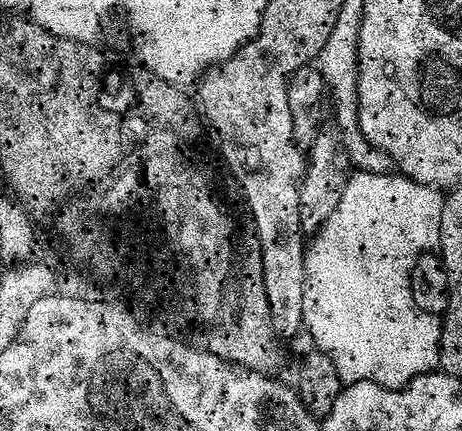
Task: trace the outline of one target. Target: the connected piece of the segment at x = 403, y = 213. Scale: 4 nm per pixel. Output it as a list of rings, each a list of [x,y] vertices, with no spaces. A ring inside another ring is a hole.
[[[355,172],[347,181],[344,191],[340,195],[340,201],[333,209],[325,214],[322,226],[314,238],[309,238],[305,246],[305,257],[303,259],[304,281],[303,281],[303,321],[305,332],[310,332],[310,337],[315,341],[317,348],[330,356],[332,363],[336,363],[338,378],[343,383],[352,381],[374,381],[377,385],[384,385],[388,389],[397,389],[407,385],[414,377],[421,373],[437,370],[440,365],[440,350],[442,347],[442,327],[437,316],[428,311],[412,307],[410,299],[410,272],[413,265],[417,263],[420,256],[429,254],[439,248],[440,239],[440,215],[442,214],[443,194],[437,189],[431,189],[428,185],[421,185],[411,181],[409,177],[391,174],[370,174]]]

